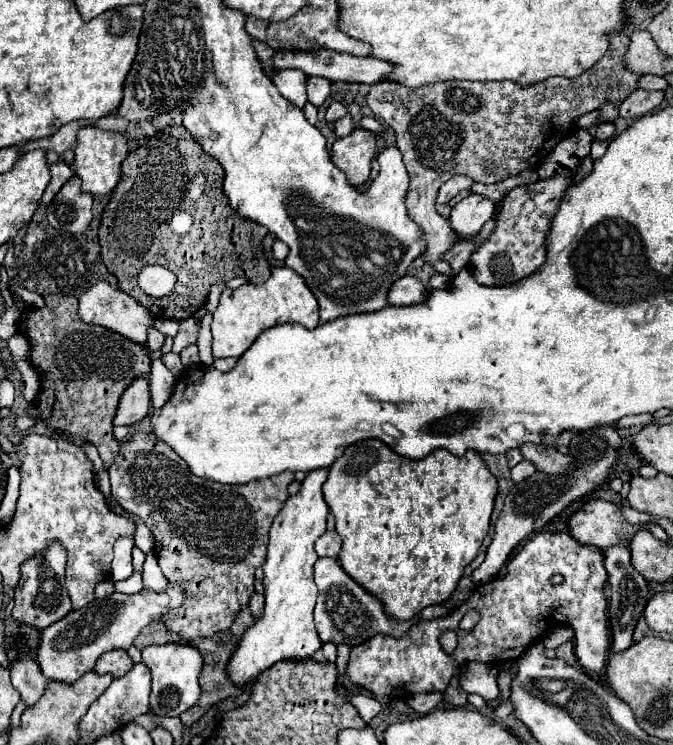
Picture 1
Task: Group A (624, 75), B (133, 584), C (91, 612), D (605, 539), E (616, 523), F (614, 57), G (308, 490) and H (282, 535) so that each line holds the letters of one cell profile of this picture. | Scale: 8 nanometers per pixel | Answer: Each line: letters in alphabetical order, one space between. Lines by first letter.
A F
B
C
D E
G H

